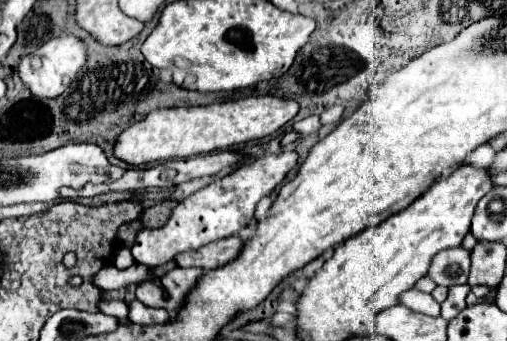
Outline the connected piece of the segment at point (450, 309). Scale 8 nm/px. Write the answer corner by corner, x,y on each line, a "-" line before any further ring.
453,285
449,289
447,299
441,303
441,317
447,321
457,317
465,309
465,297
469,291
471,291
469,285

